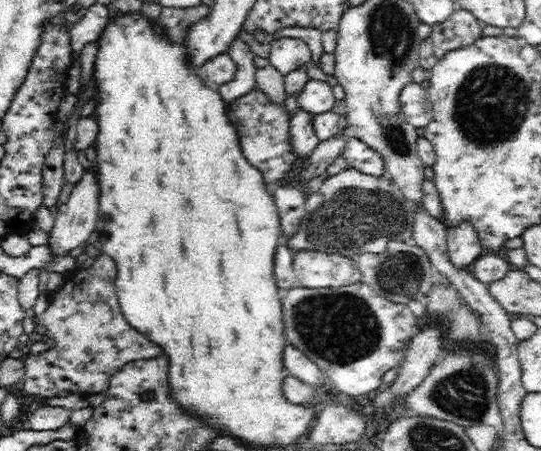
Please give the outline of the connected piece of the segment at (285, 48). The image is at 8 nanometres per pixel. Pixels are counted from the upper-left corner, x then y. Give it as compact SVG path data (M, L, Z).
M283 37L273 41L268 59L283 76L312 64L311 50L299 38Z

